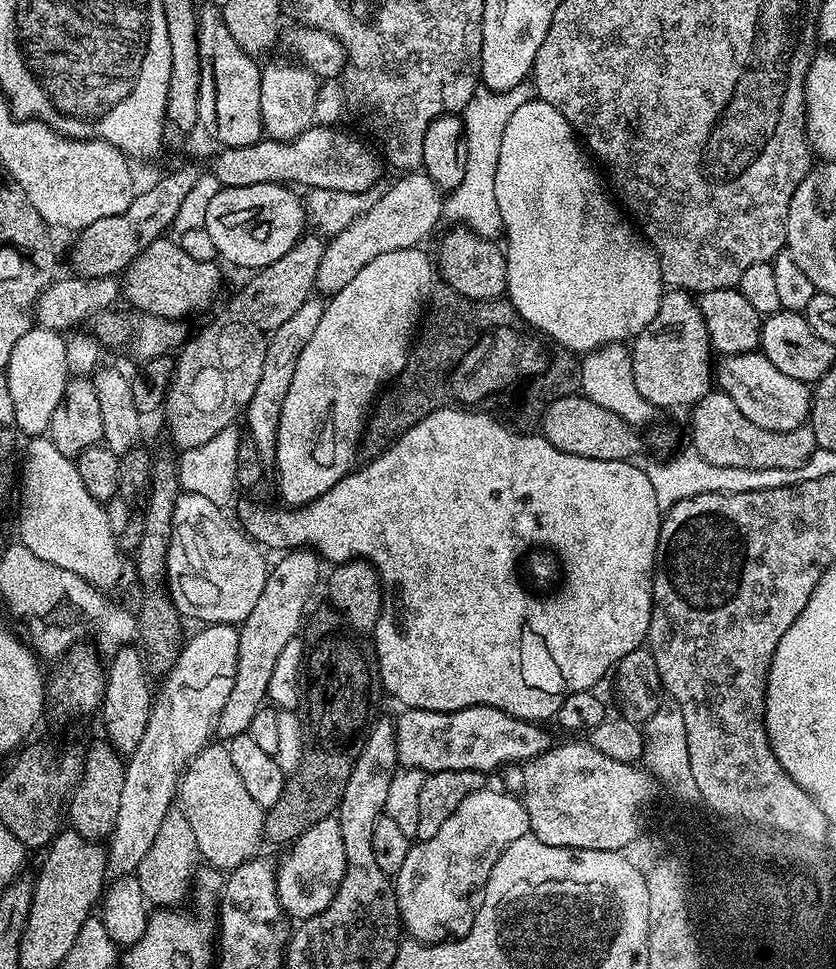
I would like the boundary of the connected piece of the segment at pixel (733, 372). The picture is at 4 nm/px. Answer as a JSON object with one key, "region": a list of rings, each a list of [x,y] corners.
{"region":[[[759,350],[720,356],[714,368],[714,384],[733,400],[745,418],[750,418],[754,426],[762,426],[762,430],[789,432],[803,428],[812,415],[812,388],[798,382],[798,378],[782,374],[782,370],[778,370],[778,366]]]}

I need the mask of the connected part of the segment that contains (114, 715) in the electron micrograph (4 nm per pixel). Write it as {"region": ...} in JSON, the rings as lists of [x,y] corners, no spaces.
{"region":[[[136,646],[120,648],[111,657],[106,668],[104,681],[104,732],[107,743],[111,744],[121,756],[127,758],[138,750],[138,742],[142,742],[142,734],[146,734],[146,726],[150,722],[150,714],[154,703],[154,688],[148,685],[150,672],[146,667],[145,657]]]}

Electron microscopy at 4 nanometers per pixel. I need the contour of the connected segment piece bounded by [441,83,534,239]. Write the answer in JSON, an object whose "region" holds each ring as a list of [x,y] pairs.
{"region":[[[527,83],[505,92],[491,92],[483,86],[477,87],[462,113],[466,138],[466,178],[462,178],[460,185],[443,199],[441,215],[445,221],[462,222],[477,235],[488,239],[497,239],[503,233],[504,223],[494,191],[494,174],[498,174],[498,150],[502,146],[502,134],[506,134],[506,122],[510,122],[510,114],[514,114],[518,106],[533,99],[533,96],[533,89]]]}

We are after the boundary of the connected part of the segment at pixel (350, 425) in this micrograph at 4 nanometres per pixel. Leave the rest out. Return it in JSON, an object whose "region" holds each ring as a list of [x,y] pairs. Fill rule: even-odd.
{"region":[[[423,247],[407,248],[406,250],[390,250],[390,254],[378,254],[374,262],[366,262],[342,290],[331,293],[330,299],[325,303],[324,313],[314,329],[314,338],[306,342],[302,354],[298,354],[298,367],[294,370],[294,378],[290,381],[290,390],[286,394],[286,402],[282,402],[282,410],[278,418],[278,438],[276,439],[276,458],[274,467],[276,467],[276,484],[280,487],[280,496],[285,505],[299,506],[309,504],[318,499],[330,486],[334,486],[343,476],[348,475],[353,467],[352,459],[355,461],[358,456],[358,445],[361,443],[366,427],[366,417],[370,412],[370,405],[377,399],[382,386],[387,385],[389,381],[398,375],[406,366],[410,355],[410,349],[414,344],[414,337],[418,332],[418,325],[426,311],[426,305],[431,297],[434,281],[432,281],[432,272],[434,276],[434,264],[428,261],[428,256],[424,253]]]}

